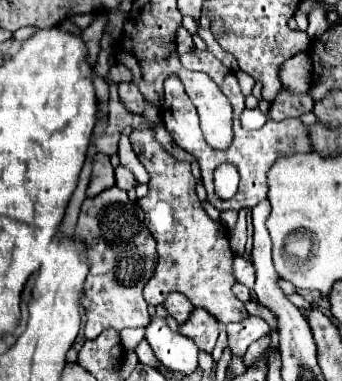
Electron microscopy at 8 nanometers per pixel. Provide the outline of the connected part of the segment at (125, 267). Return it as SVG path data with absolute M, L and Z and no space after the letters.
M111 187L93 199L85 199L81 205L77 233L87 243L89 275L85 281L83 309L87 315L85 337L95 339L105 329L145 327L149 323L147 303L141 295L145 283L153 277L157 265L155 237L143 225L143 211L133 203L119 187Z

